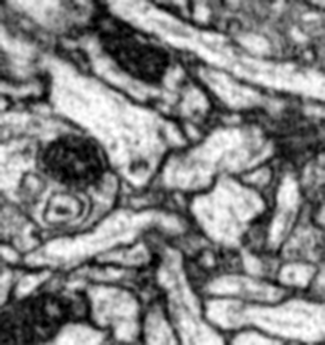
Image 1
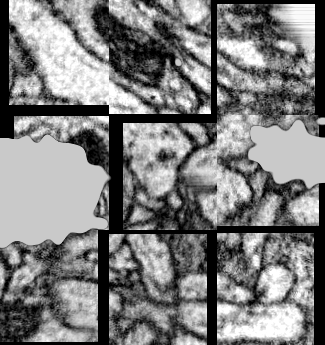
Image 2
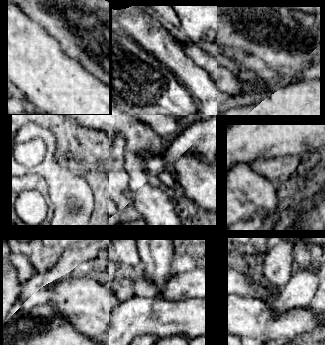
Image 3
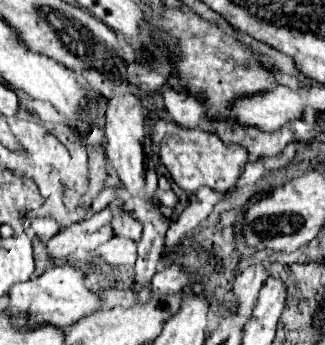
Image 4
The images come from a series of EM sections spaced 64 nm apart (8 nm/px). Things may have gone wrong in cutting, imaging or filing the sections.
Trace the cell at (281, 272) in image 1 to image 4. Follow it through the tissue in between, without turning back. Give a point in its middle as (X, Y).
(259, 334)

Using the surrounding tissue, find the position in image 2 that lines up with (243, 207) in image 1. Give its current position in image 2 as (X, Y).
(234, 196)

